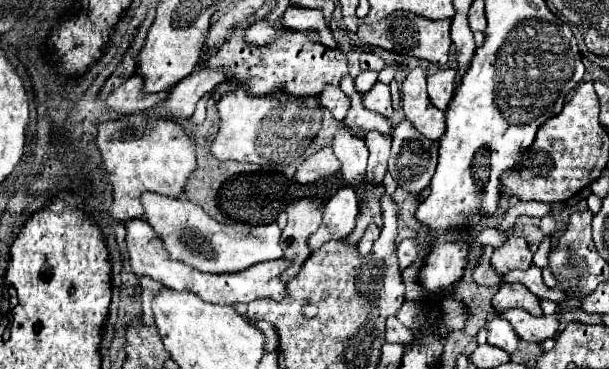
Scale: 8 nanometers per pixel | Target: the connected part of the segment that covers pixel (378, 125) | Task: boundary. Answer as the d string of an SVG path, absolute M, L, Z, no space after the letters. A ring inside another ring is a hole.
M345 76L343 82L341 82L341 88L343 92L351 98L351 108L349 108L349 114L345 116L345 124L347 128L351 130L351 134L361 134L361 138L365 138L365 134L369 134L371 130L377 130L379 134L391 134L391 130L395 128L393 122L389 118L383 118L371 110L367 110L363 104L361 104L361 96L359 92L355 90L355 82L351 76Z

